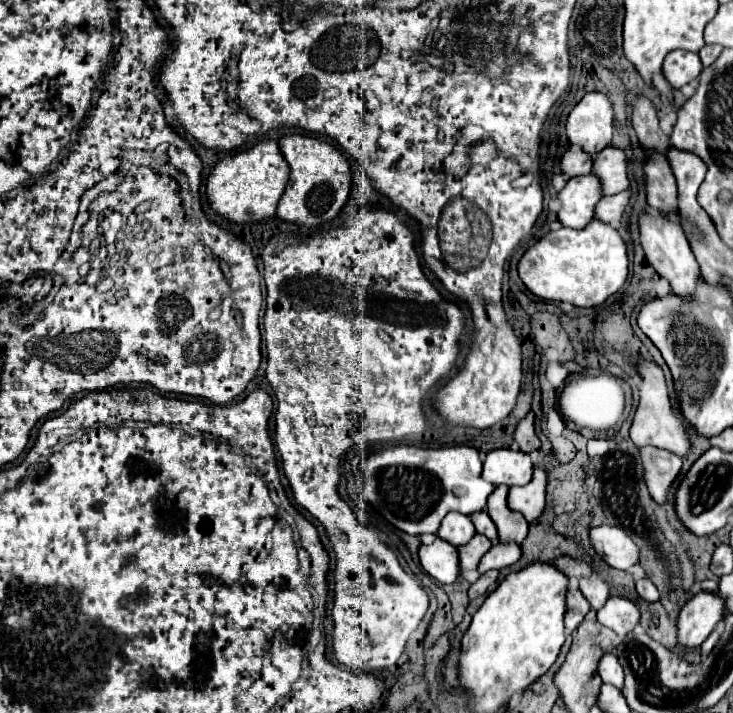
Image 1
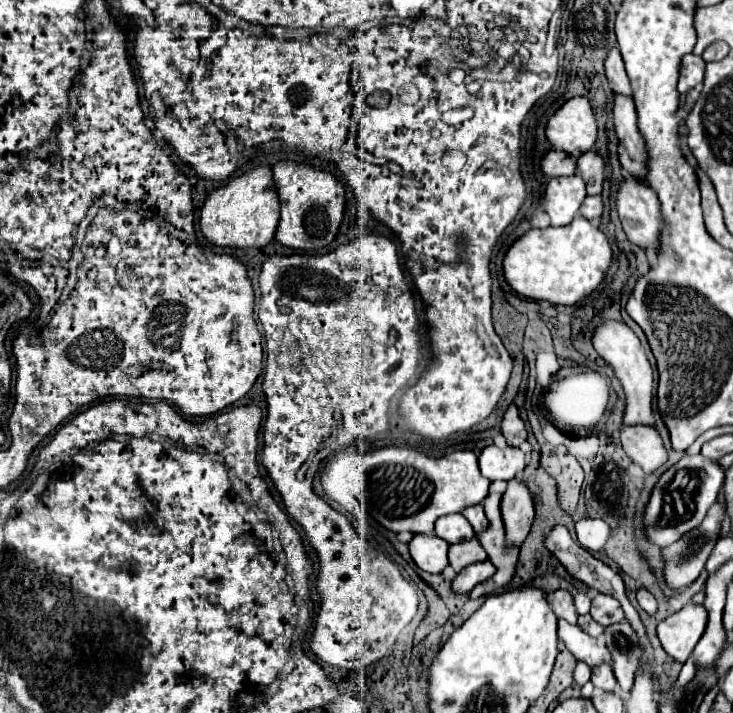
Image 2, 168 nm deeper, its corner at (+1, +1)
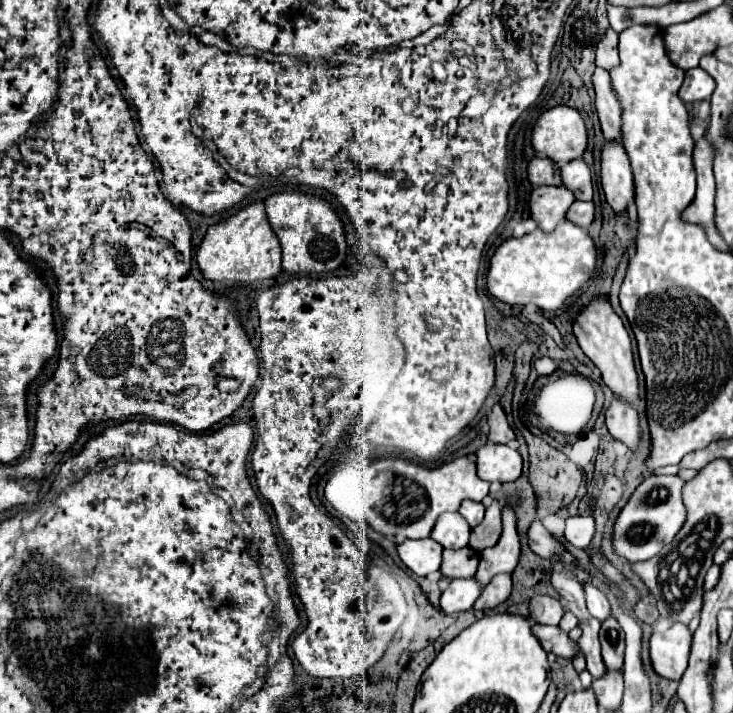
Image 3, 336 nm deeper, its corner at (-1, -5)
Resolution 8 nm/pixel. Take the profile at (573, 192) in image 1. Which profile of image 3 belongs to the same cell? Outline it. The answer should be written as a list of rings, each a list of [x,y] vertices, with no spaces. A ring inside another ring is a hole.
[[[535,187],[529,197],[529,213],[531,219],[543,231],[553,231],[561,221],[565,221],[565,213],[571,207],[575,197],[571,197],[569,189],[563,187]]]

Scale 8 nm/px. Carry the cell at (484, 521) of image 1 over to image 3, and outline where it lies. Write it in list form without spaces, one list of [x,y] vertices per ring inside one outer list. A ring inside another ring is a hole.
[[[463,501],[461,503],[461,509],[459,509],[459,513],[467,519],[467,523],[471,525],[471,527],[475,527],[475,525],[479,525],[481,521],[483,521],[483,513],[485,513],[485,505],[483,503],[475,503],[475,501]]]

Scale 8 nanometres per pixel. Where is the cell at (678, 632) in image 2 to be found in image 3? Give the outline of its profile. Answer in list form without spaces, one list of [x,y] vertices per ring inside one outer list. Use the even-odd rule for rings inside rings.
[[[675,623],[663,633],[653,633],[649,639],[649,657],[653,671],[663,679],[679,681],[683,669],[687,669],[687,657],[691,649],[691,631],[685,625]]]

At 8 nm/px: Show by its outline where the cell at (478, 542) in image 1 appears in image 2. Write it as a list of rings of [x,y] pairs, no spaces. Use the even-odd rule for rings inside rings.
[[[473,537],[469,541],[461,541],[461,543],[455,543],[449,547],[449,565],[459,573],[463,567],[471,565],[471,563],[477,563],[477,561],[485,561],[487,559],[487,553],[485,549],[481,547],[479,539]]]

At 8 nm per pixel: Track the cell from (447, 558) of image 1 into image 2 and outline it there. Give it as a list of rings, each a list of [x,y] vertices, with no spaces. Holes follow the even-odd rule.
[[[415,535],[409,541],[409,553],[419,569],[427,573],[441,573],[447,563],[447,549],[449,543],[441,537],[429,537],[429,535]]]

